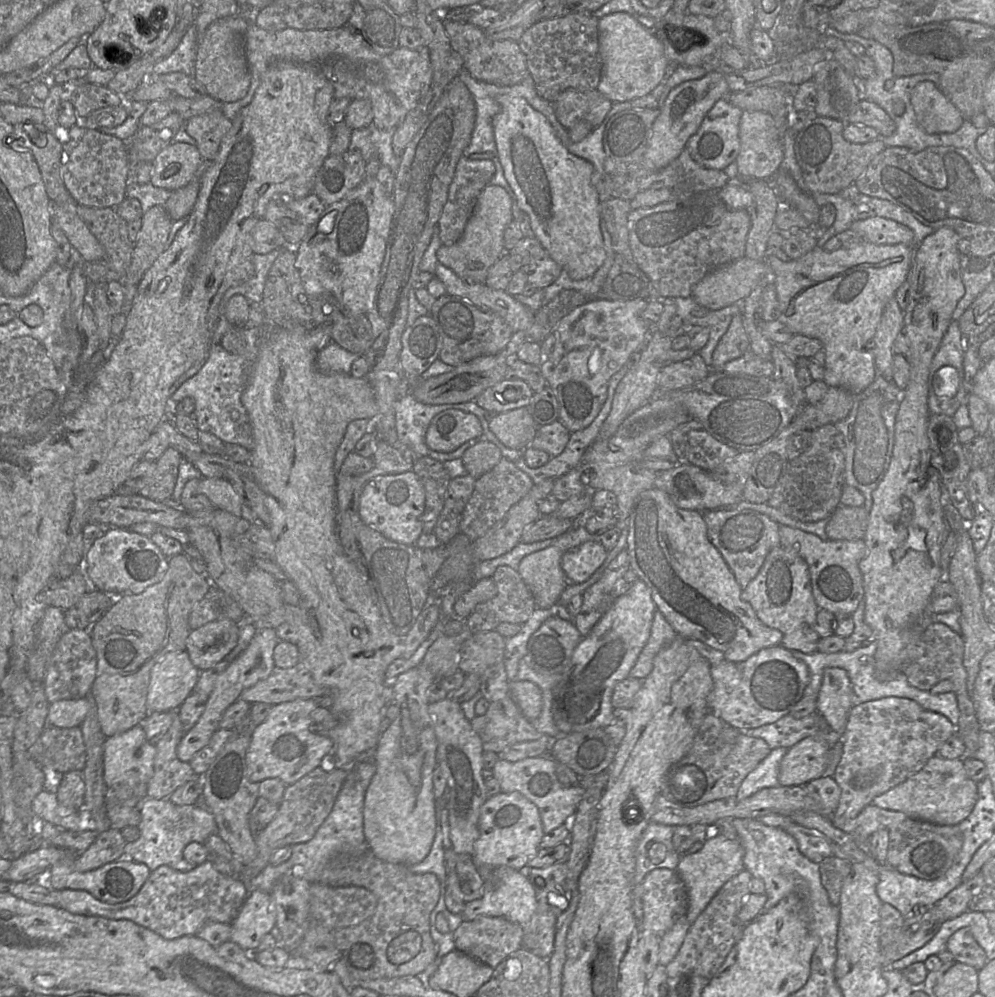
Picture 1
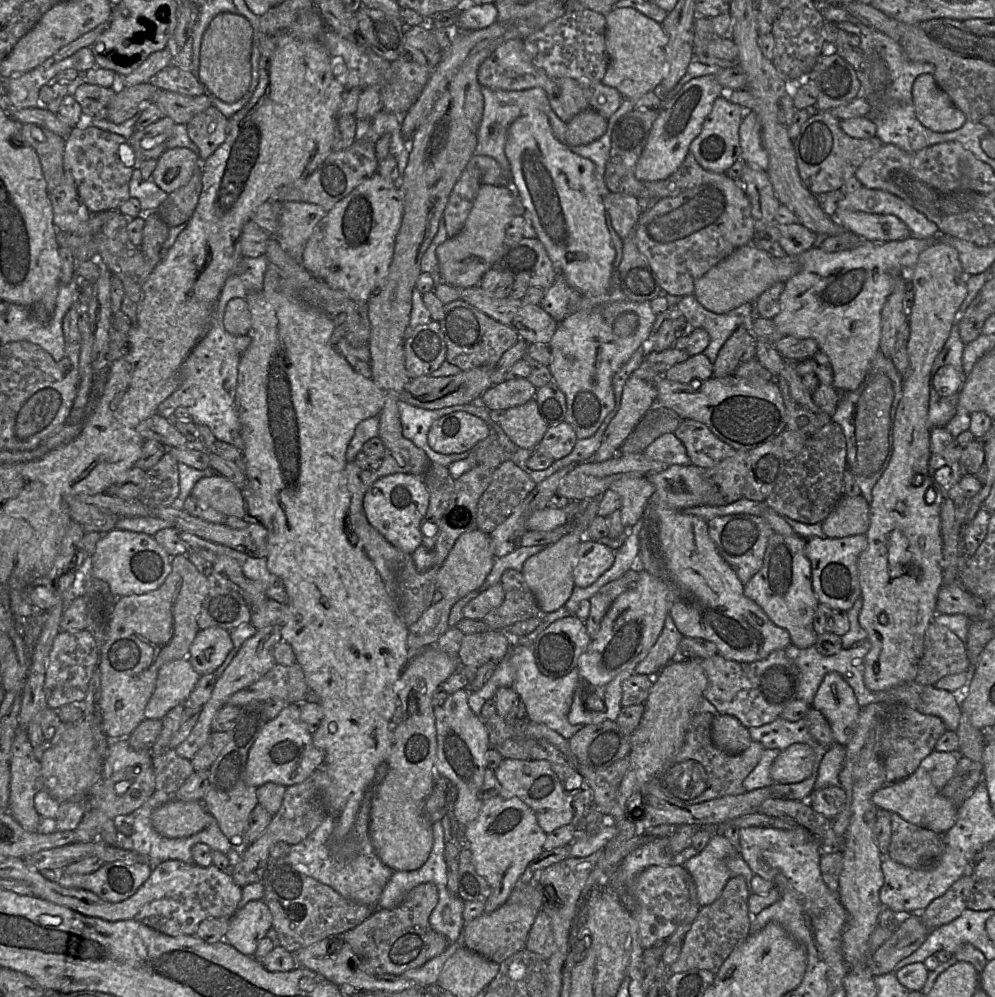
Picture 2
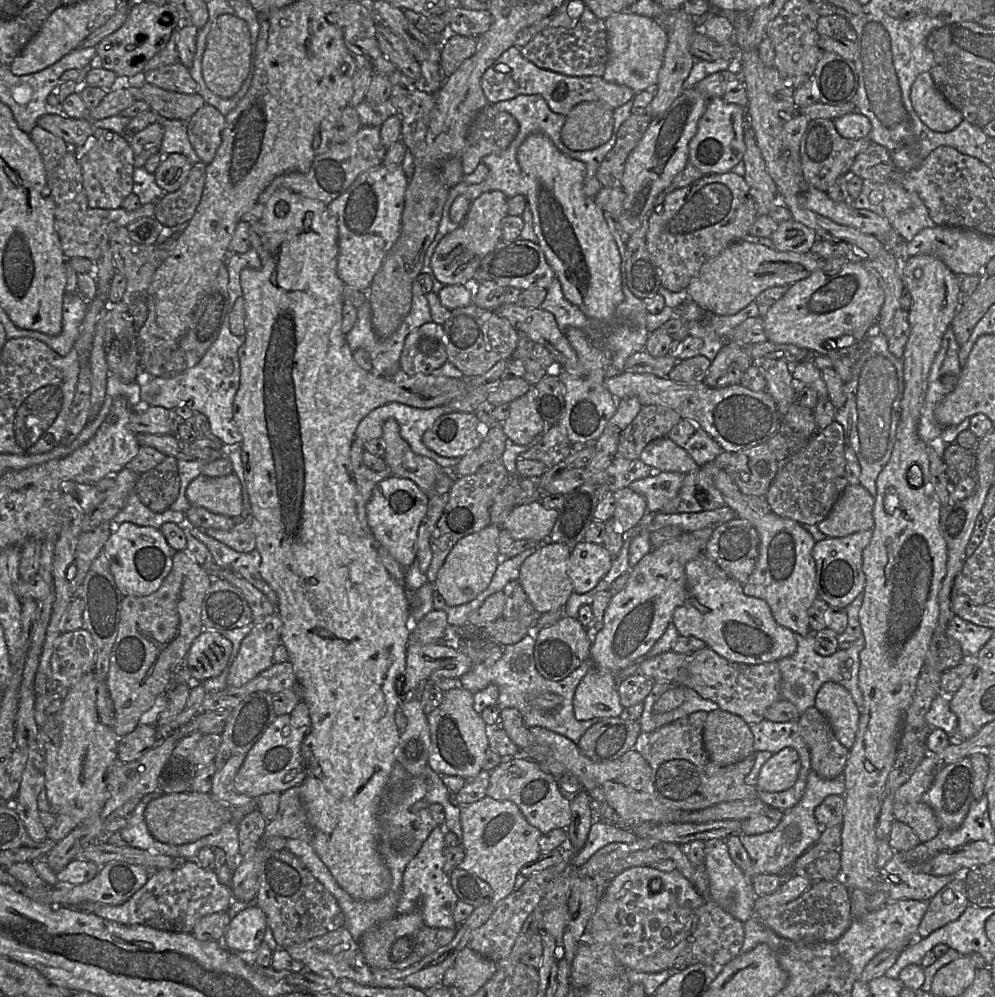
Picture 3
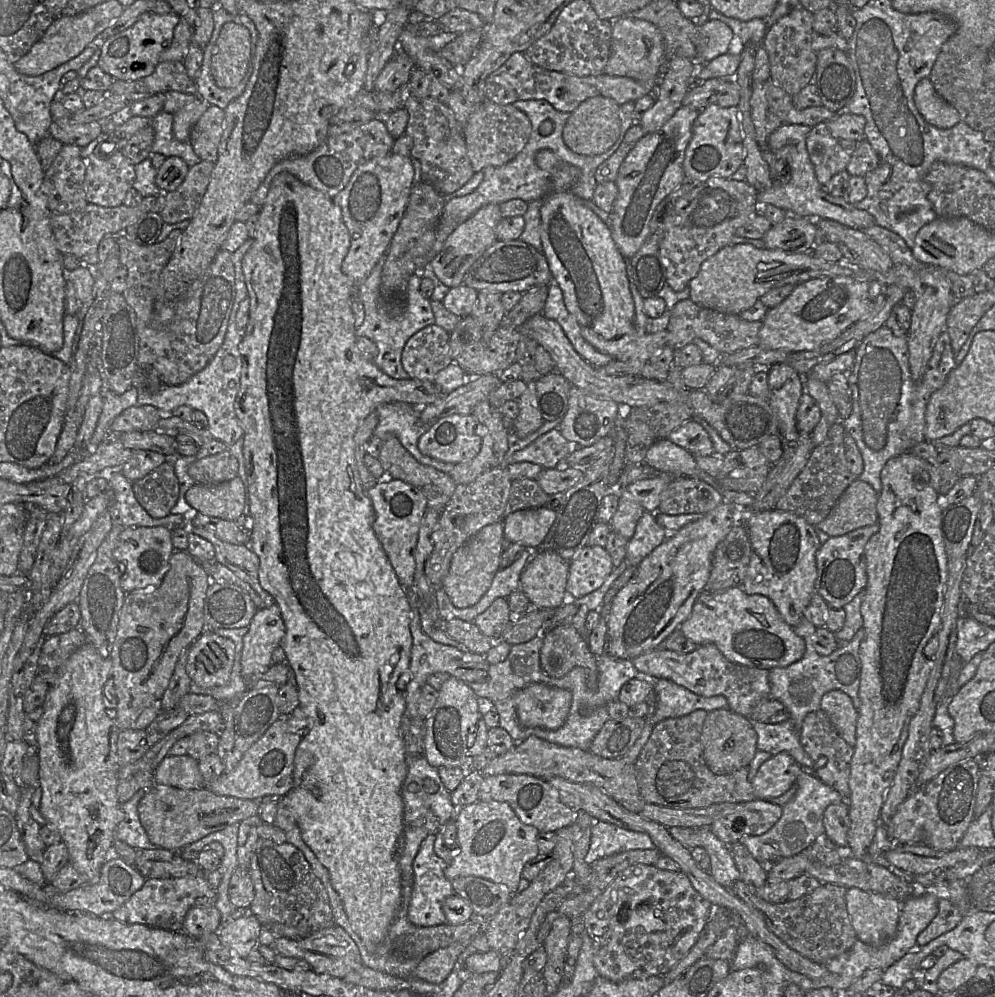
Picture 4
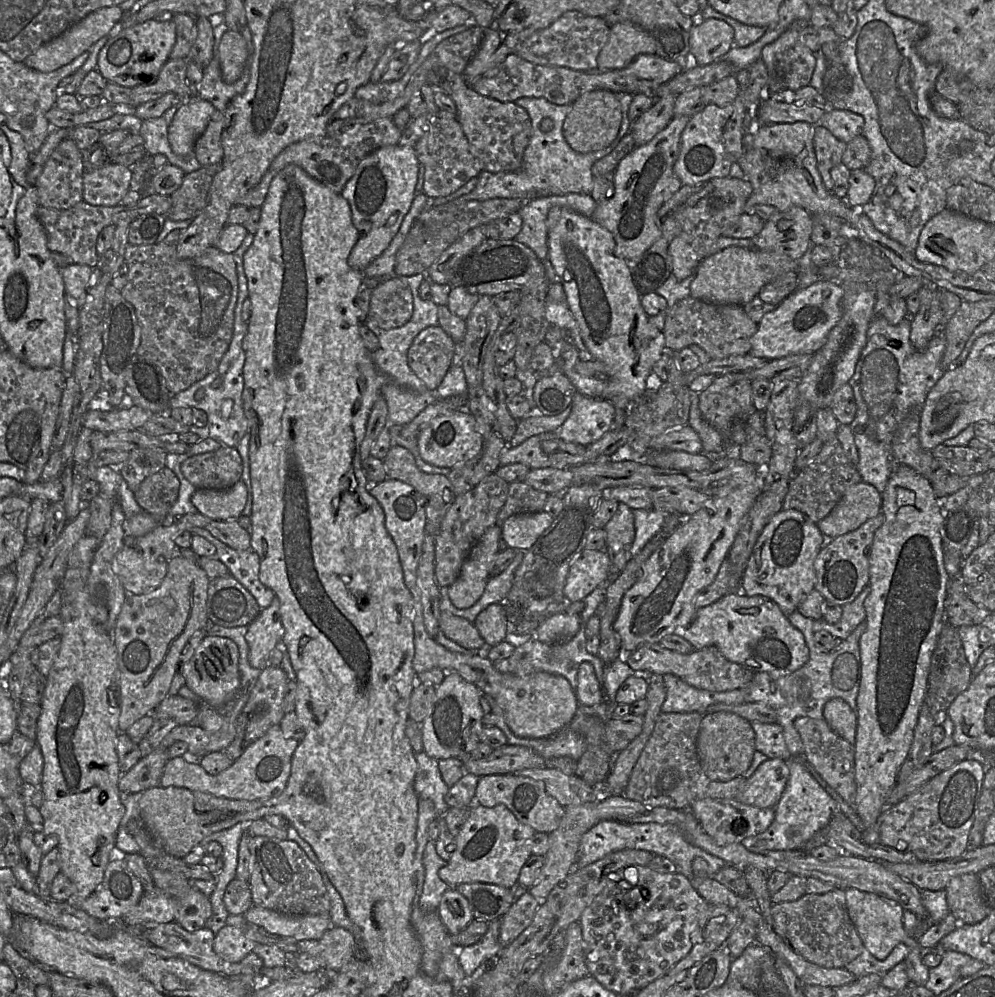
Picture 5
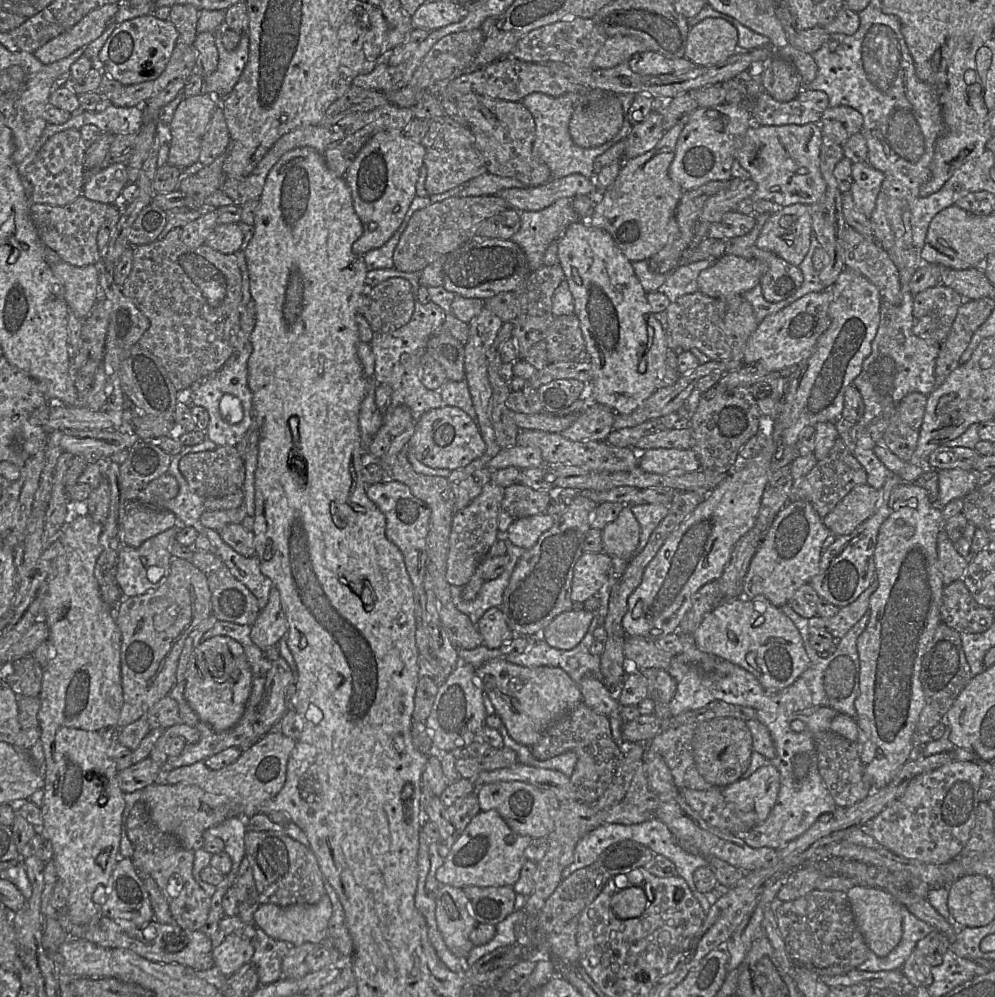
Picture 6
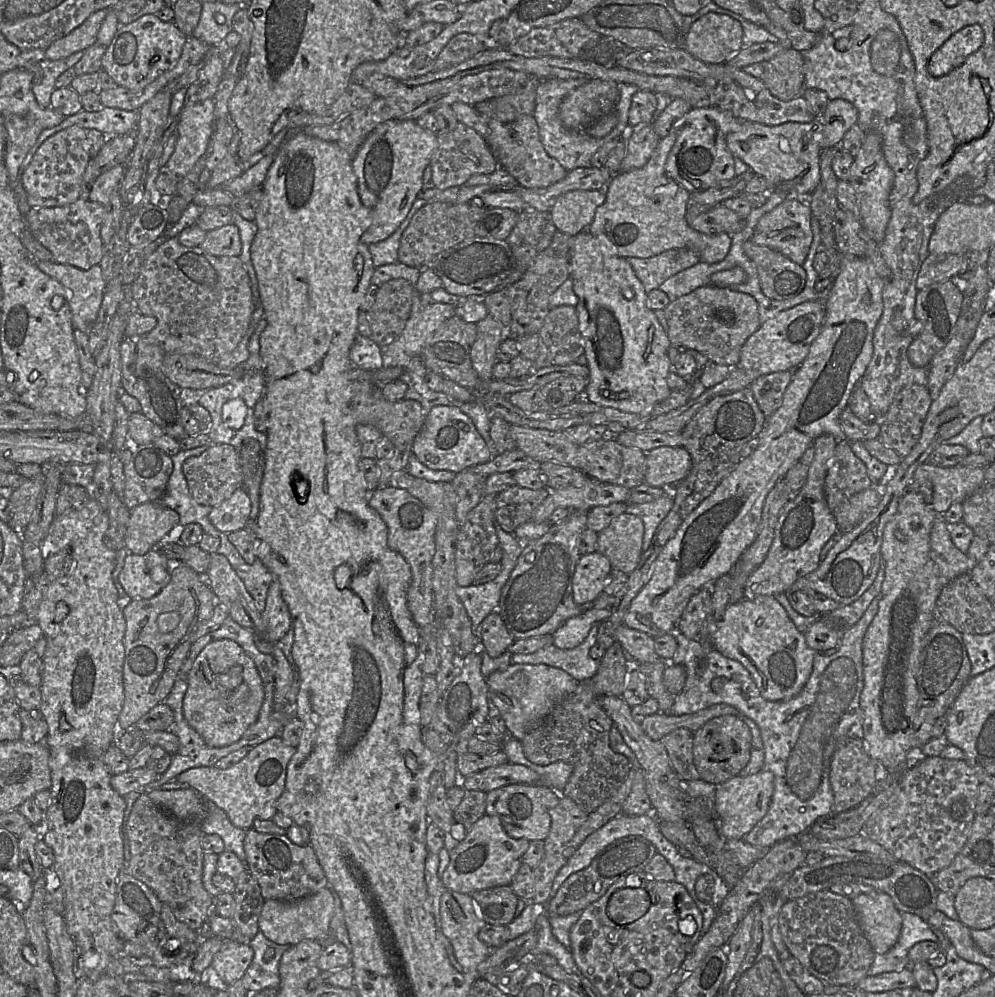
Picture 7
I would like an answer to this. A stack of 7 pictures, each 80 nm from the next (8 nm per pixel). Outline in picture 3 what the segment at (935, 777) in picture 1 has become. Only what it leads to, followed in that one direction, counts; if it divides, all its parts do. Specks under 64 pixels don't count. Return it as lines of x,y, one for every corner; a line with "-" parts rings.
927,753
911,777
893,794
895,819
910,826
921,843
931,841
941,831
934,811
922,801
938,772
935,755

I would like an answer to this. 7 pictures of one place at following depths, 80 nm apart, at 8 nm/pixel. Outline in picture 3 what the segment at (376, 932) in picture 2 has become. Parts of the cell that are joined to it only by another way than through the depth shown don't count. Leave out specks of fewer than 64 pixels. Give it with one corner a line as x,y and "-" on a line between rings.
418,908
408,914
395,914
367,930
359,940
365,962
373,969
404,970
447,946
457,929
428,927

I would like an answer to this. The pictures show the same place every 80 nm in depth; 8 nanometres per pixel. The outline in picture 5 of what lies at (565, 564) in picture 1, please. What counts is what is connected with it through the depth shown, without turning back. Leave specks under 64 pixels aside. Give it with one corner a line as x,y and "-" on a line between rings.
582,550
569,568
564,595
566,602
584,600
609,577
610,559
605,550

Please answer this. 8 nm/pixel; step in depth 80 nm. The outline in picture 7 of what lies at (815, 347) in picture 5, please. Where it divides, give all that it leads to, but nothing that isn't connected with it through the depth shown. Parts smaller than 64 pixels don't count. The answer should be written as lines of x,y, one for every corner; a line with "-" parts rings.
819,300
807,301
807,302
801,303
793,308
790,308
788,310
779,312
775,317
773,317
773,318
767,320
765,323
761,324
759,326
759,328
746,340
746,342
744,343
744,345
742,346
742,348
740,350
740,359
739,359
737,366
746,371
754,372
757,375
757,377
771,374
774,372
791,371
792,369
799,367
801,365
801,363
805,360
805,358
808,356
812,342
819,335
821,328
823,326
823,323
824,323
824,319
825,319
825,303
822,301
819,301

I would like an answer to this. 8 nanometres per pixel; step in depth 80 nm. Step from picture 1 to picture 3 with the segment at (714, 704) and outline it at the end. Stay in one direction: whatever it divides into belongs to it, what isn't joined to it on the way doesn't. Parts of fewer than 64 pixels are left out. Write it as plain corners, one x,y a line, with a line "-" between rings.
708,646
688,654
670,650
641,659
639,670
654,681
692,688
703,698
717,703
718,709
736,714
748,724
756,724
765,719
767,709
782,698
781,673
777,661
763,664
736,663
723,658

